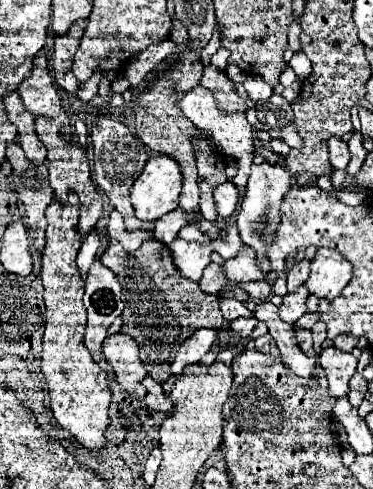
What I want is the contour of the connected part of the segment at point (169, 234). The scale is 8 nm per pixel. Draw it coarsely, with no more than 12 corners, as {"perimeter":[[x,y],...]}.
{"perimeter":[[175,209],[155,221],[155,239],[171,243],[189,215]]}

